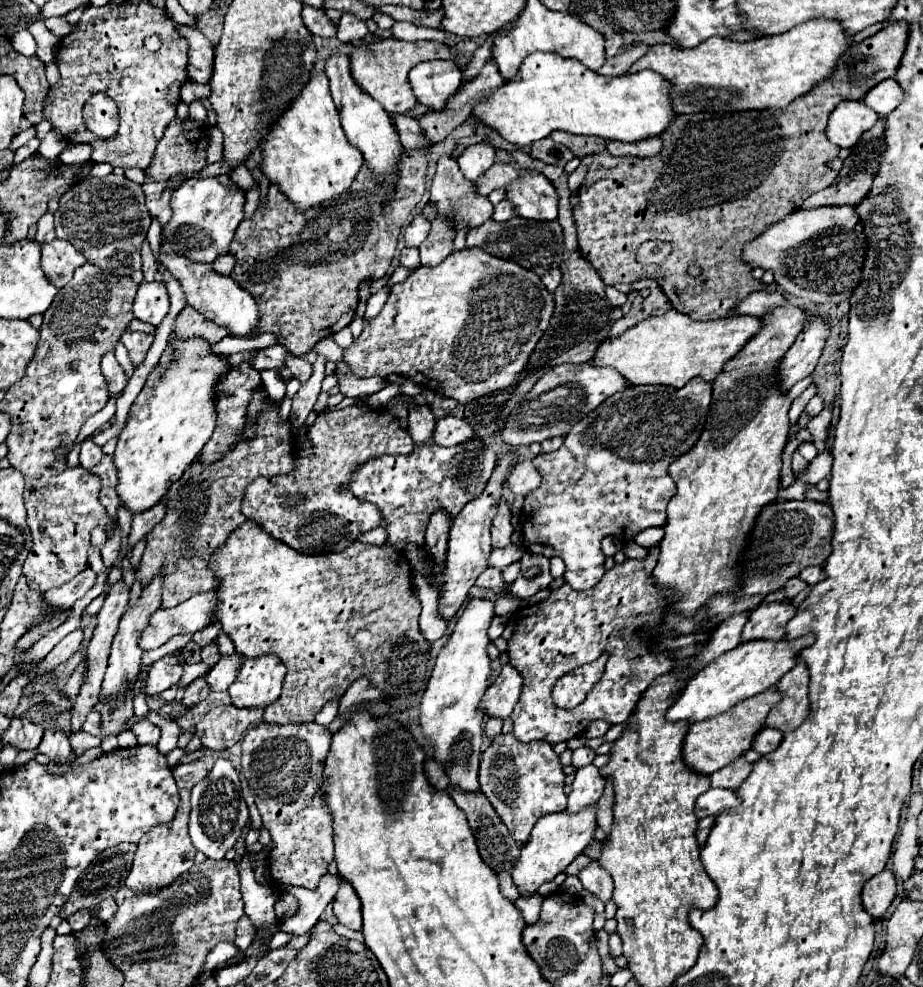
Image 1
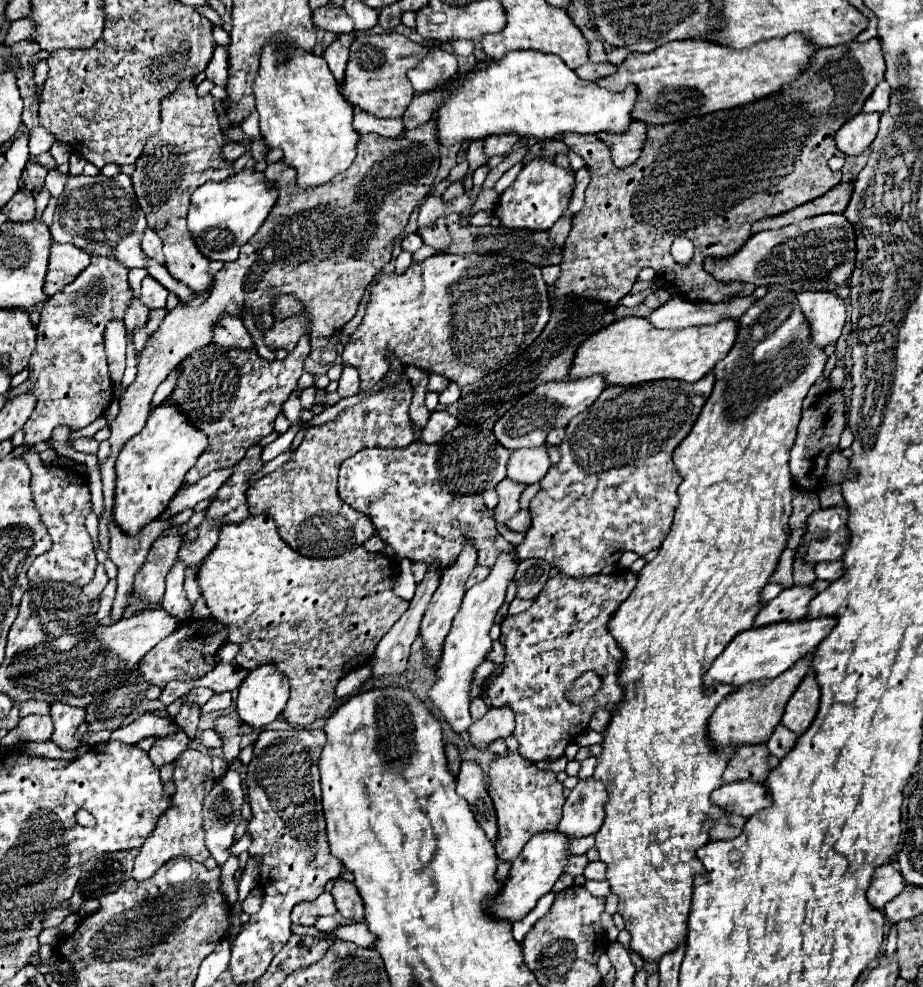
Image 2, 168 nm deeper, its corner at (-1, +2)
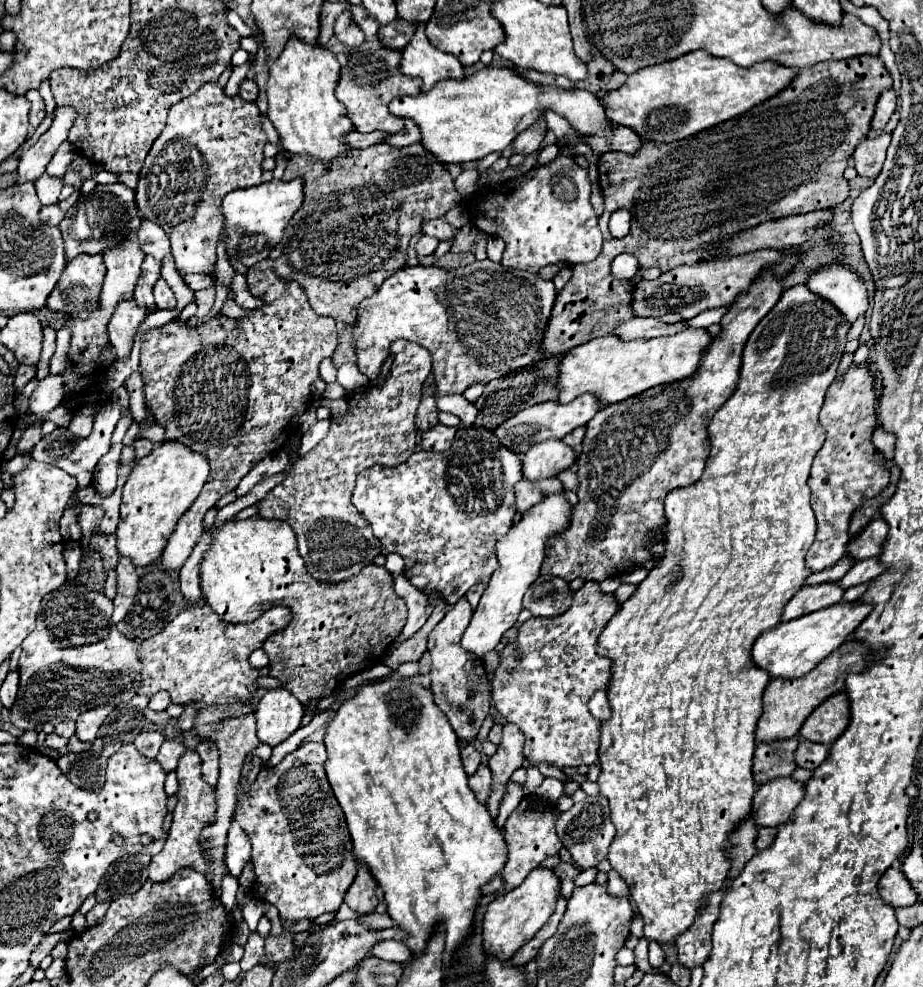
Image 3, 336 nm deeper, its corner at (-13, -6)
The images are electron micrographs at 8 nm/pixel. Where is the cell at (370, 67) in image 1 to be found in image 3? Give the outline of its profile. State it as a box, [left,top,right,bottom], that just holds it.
[337,48,421,134]

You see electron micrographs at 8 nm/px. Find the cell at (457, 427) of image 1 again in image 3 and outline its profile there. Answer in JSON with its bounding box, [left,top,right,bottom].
[421,424,455,452]

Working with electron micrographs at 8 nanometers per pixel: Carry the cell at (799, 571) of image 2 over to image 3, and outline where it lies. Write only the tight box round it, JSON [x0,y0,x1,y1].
[807,362,891,572]

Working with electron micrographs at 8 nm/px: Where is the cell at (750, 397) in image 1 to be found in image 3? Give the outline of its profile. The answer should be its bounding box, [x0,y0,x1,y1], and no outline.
[597,284,851,944]

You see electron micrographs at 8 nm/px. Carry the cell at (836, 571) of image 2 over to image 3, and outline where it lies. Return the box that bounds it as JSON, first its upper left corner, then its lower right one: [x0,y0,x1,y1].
[839,558,887,588]

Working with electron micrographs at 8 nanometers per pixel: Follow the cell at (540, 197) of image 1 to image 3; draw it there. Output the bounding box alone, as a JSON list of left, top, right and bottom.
[467,154,601,272]

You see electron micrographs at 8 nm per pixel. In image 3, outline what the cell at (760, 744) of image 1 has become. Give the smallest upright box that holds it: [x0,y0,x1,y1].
[797,738,829,770]

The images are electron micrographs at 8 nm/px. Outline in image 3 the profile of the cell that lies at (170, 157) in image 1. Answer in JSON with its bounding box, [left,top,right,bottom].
[135,82,267,274]

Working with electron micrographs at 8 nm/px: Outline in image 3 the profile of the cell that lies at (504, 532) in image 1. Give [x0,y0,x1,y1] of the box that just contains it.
[515,478,563,514]

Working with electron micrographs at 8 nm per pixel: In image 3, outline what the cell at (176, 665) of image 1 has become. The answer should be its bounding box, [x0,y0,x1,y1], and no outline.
[149,692,171,712]

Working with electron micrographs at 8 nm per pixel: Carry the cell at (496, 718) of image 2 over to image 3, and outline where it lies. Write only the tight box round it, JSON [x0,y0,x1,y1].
[487,724,523,818]

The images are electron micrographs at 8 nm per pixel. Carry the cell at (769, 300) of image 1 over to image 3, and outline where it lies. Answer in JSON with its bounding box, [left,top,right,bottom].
[613,318,687,340]

